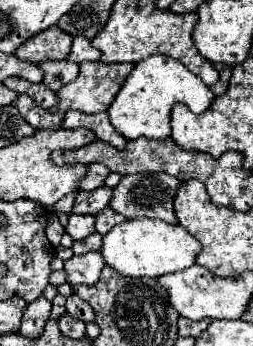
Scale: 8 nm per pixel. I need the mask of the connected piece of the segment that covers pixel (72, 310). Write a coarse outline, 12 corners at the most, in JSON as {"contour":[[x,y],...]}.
{"contour":[[75,293],[67,297],[67,313],[93,321],[93,309]]}

